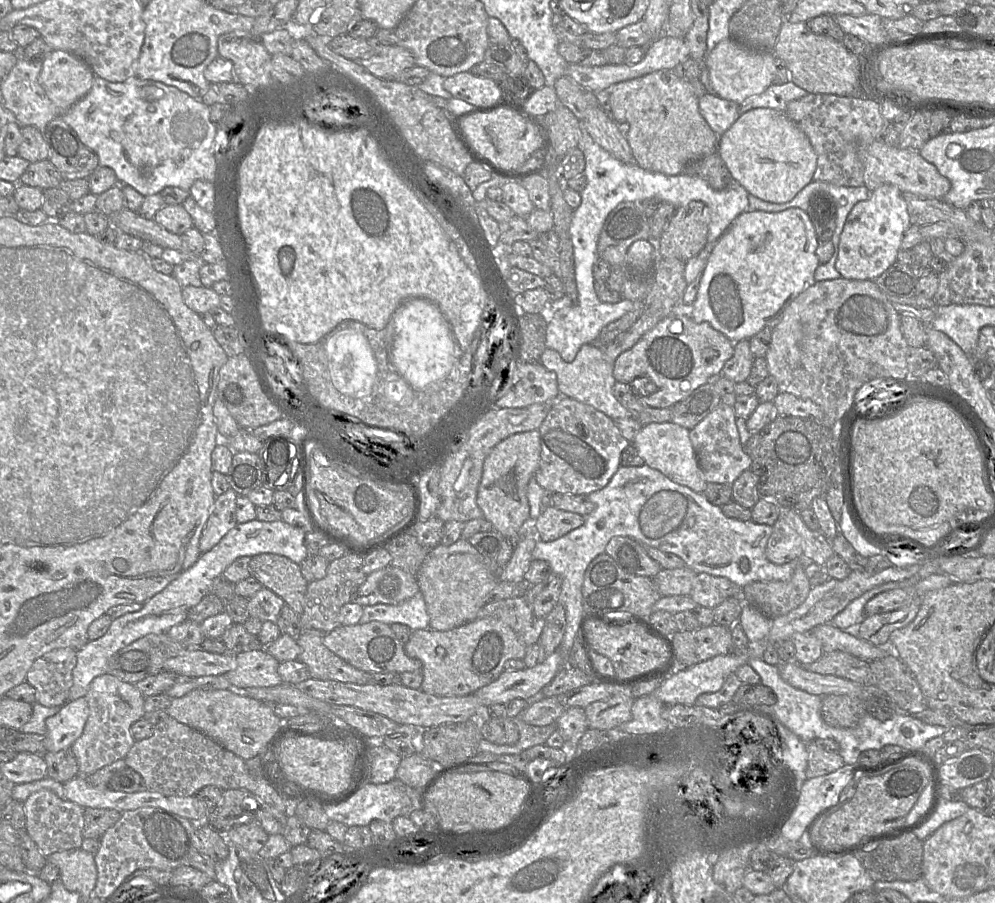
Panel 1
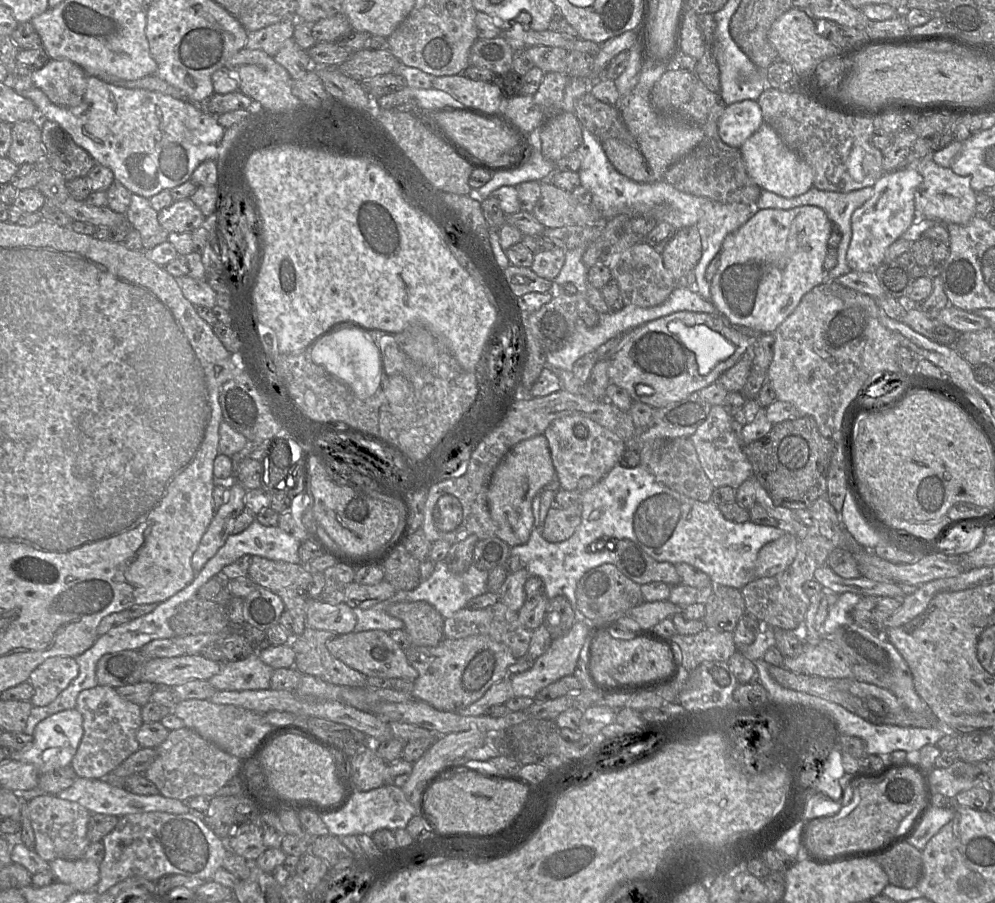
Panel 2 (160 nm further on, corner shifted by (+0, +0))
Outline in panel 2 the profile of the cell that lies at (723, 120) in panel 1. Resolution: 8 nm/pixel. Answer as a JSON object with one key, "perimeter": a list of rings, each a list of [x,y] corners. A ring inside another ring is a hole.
{"perimeter":[[[743,100],[726,106],[718,121],[718,133],[725,144],[739,149],[763,122],[758,102]]]}

